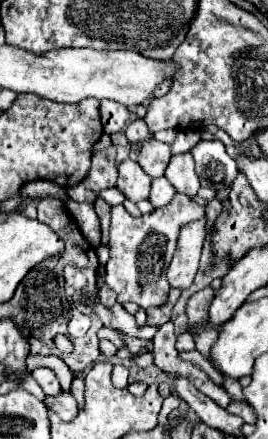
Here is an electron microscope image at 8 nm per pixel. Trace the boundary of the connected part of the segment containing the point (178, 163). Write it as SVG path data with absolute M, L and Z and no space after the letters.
M190 152L170 158L170 164L166 168L166 178L176 188L176 192L186 194L190 198L196 196L200 190L200 180L196 176L194 158L190 156Z

